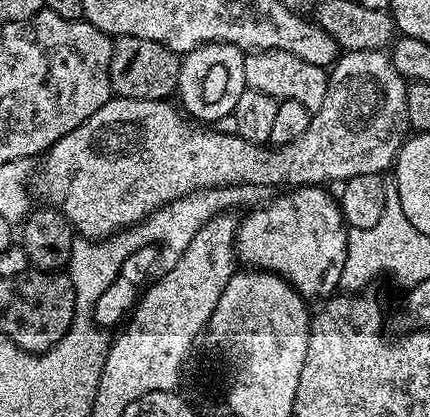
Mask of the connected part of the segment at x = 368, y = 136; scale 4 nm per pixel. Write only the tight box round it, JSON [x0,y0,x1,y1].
[30,50,410,240]

